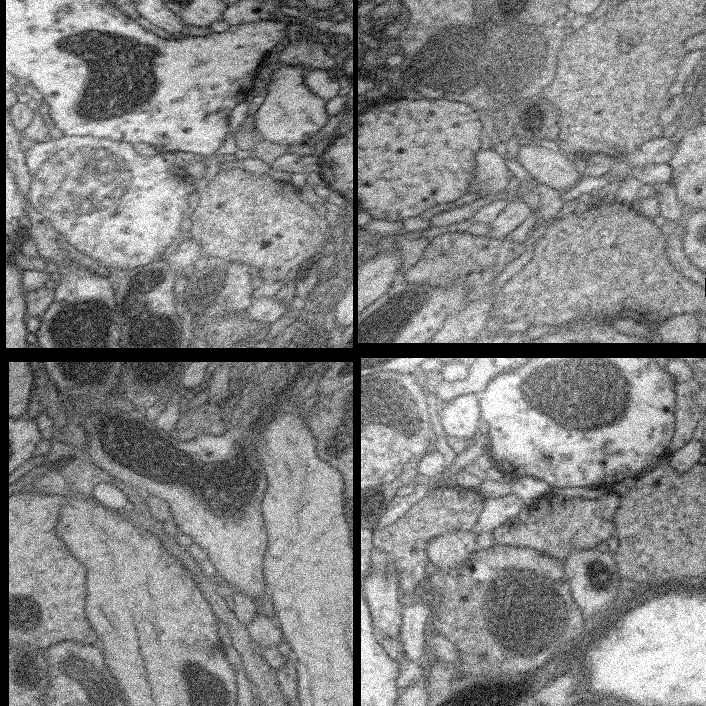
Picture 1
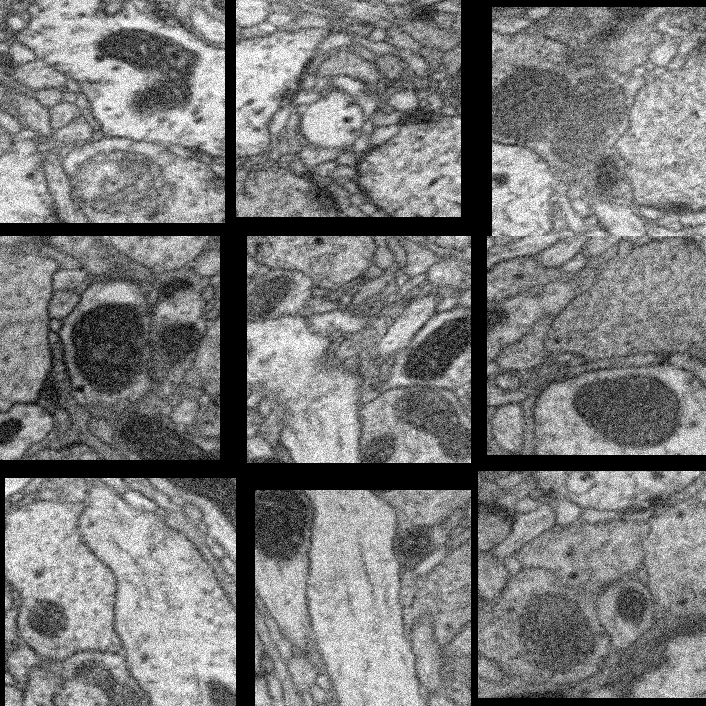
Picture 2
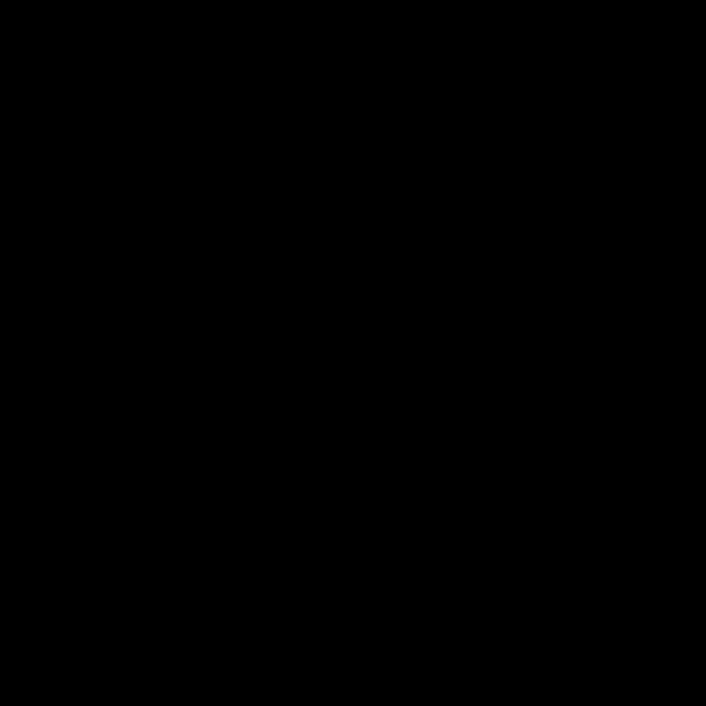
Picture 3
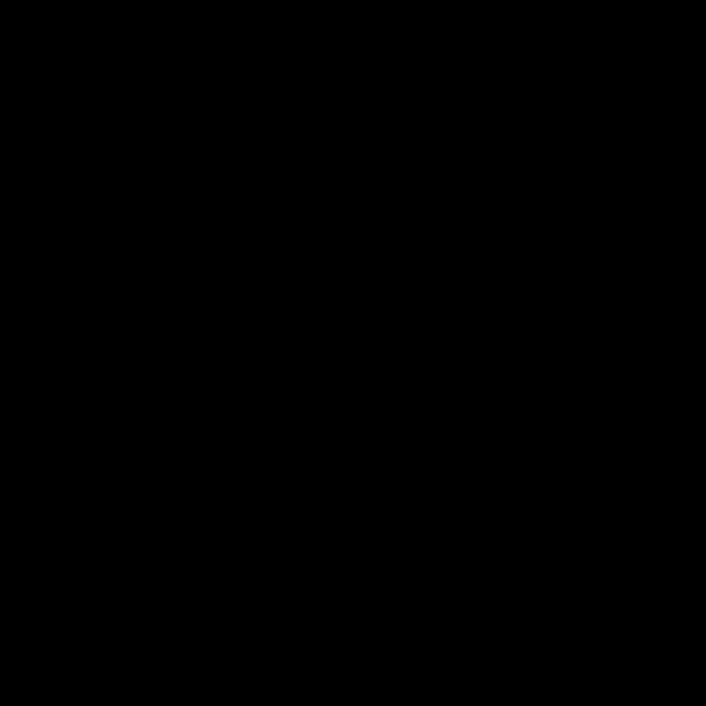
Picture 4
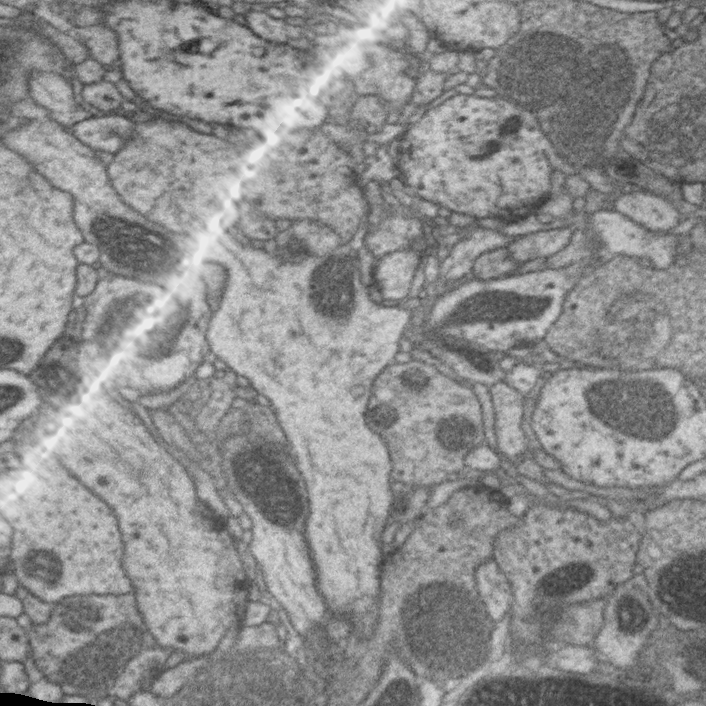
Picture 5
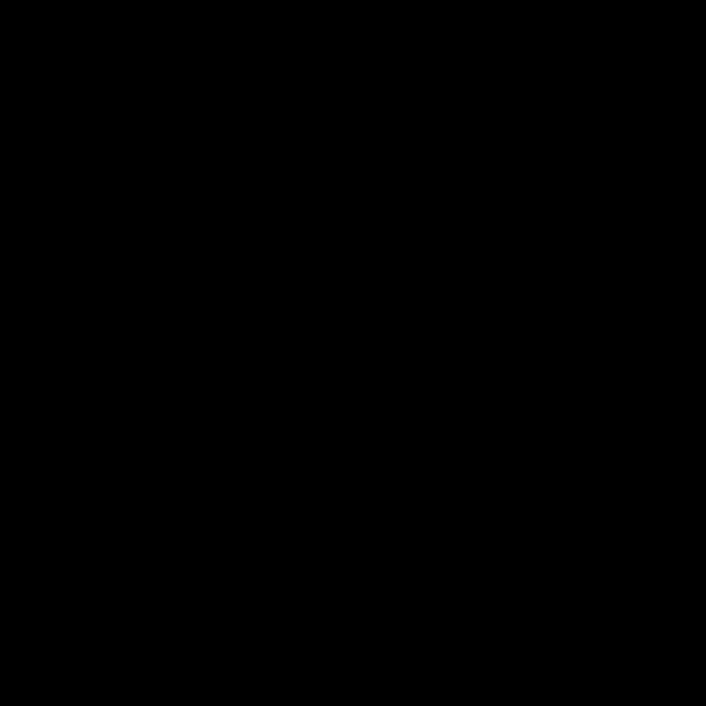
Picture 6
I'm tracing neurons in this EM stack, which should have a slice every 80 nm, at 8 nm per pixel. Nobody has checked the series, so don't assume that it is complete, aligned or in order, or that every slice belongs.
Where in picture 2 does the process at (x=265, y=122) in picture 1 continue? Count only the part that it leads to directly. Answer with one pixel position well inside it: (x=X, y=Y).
(x=334, y=121)

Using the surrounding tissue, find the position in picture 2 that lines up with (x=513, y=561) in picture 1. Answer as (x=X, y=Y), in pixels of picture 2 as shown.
(x=546, y=579)

